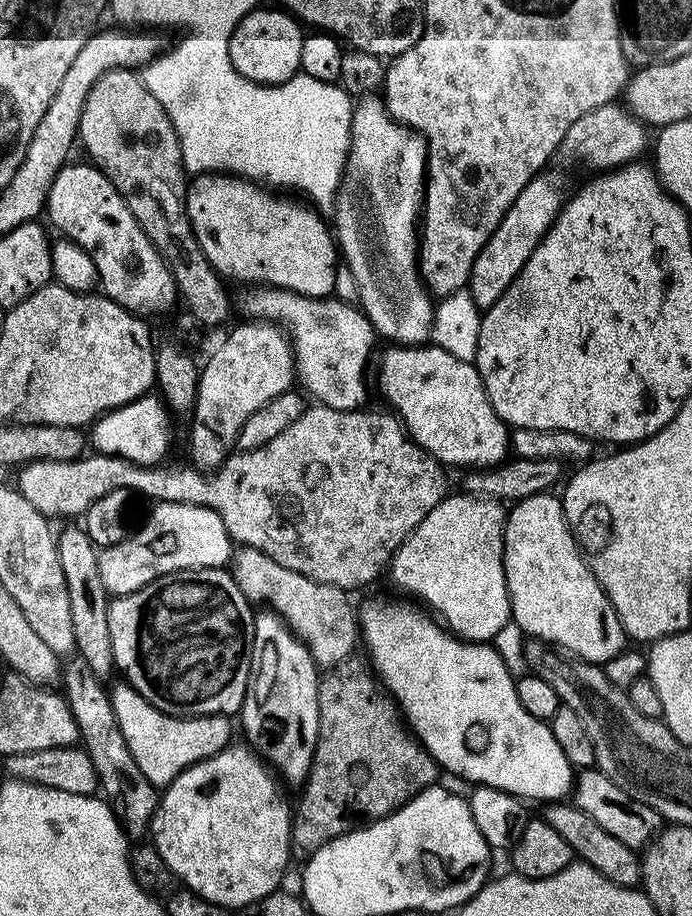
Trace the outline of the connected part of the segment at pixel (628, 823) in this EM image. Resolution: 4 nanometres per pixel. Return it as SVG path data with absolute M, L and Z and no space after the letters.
M595 766L583 769L575 777L574 803L583 812L590 814L590 818L594 818L594 822L598 822L598 826L602 826L606 834L614 834L618 842L626 842L626 846L637 850L647 848L662 827L662 817L654 809L646 806L646 802L638 802L630 794L626 794L620 784L615 784Z

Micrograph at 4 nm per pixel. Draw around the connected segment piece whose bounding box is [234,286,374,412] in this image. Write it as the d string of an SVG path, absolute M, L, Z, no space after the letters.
M248 286L240 297L235 297L234 304L241 312L241 317L252 322L267 322L286 330L292 341L292 354L296 358L296 376L304 383L303 391L309 397L317 396L319 403L326 408L351 412L359 409L360 404L368 396L368 380L364 375L368 372L368 359L372 356L372 336L374 329L367 316L359 307L351 308L337 298L322 296L299 296L290 289L273 288L271 286Z

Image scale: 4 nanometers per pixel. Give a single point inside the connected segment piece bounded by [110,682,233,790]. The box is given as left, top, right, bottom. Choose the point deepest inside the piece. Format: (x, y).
(163, 744)

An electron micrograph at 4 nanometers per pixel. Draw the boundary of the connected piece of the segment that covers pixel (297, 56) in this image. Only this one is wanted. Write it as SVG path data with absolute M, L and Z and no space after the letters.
M253 8L236 23L228 43L230 62L238 74L250 78L256 84L285 84L291 76L300 72L305 29L295 16L277 8Z

